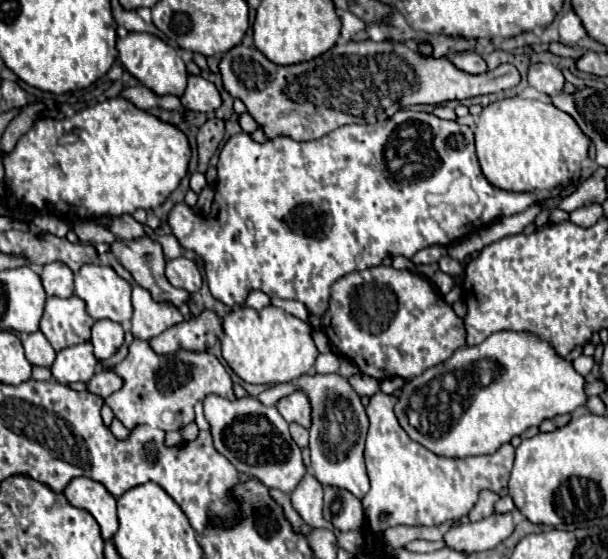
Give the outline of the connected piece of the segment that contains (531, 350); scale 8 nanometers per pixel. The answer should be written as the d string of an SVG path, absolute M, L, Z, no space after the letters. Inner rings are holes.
M498 331L482 341L482 345L462 347L446 363L410 379L398 395L394 413L412 441L440 457L462 459L470 455L490 455L528 427L540 425L544 419L552 419L554 415L572 413L582 407L584 401L584 377L576 373L570 361L558 357L552 345L530 333ZM480 357L493 361L499 369L490 385L472 385L470 371ZM450 371L460 379L458 391L464 399L464 411L454 423L452 415L442 421L442 413L438 411L436 397L432 397L430 389L434 377L442 377Z

